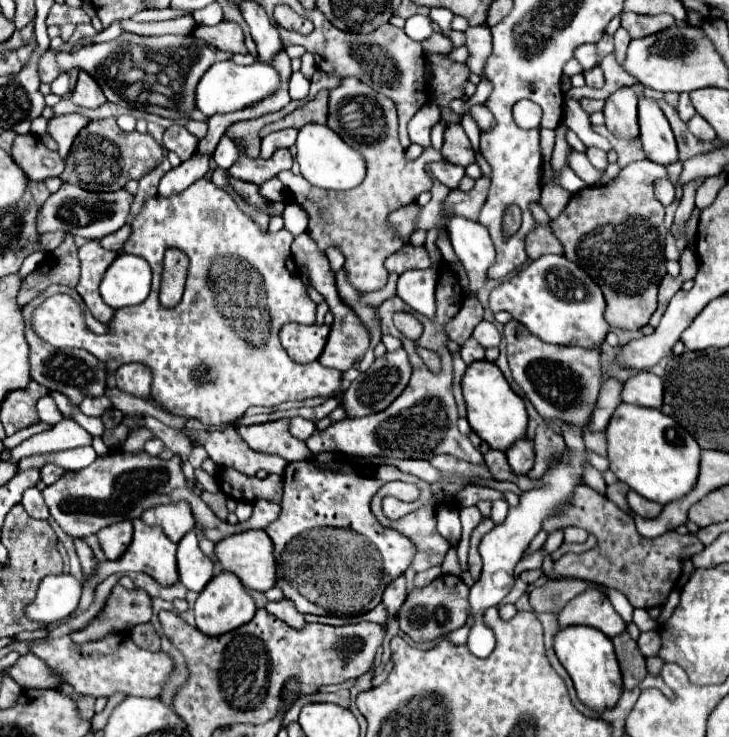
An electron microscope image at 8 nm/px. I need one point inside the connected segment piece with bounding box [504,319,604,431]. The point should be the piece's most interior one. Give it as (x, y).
(562, 383)

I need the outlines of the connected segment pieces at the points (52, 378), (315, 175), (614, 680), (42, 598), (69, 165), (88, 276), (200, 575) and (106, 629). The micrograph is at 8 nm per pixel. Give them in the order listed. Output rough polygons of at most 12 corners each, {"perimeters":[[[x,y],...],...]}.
{"perimeters":[[[24,325],[30,377],[74,405],[106,391],[88,351],[56,349]],[[332,129],[298,131],[300,173],[346,191],[366,175],[364,157]],[[594,627],[560,629],[554,649],[592,711],[614,709],[622,675]],[[50,575],[24,609],[50,627],[78,607],[82,585],[72,575]],[[90,121],[62,183],[118,191],[162,163],[150,133]],[[98,241],[80,247],[76,291],[90,313],[108,323],[114,315],[98,293],[108,263],[118,253]],[[194,531],[178,543],[180,583],[200,593],[214,563],[200,551]],[[116,585],[104,609],[72,641],[96,641],[130,631],[152,617],[142,589]]]}

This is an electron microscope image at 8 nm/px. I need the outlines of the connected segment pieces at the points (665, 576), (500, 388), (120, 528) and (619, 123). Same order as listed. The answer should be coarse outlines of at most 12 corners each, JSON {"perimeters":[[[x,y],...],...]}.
{"perimeters":[[[588,485],[542,529],[570,525],[598,545],[554,561],[552,577],[618,589],[632,607],[664,605],[696,535],[638,535]],[[496,363],[462,377],[466,417],[492,449],[526,437],[524,401]],[[132,521],[96,533],[110,561],[124,555],[132,541]],[[612,93],[604,107],[606,127],[620,139],[638,137],[636,93]]]}

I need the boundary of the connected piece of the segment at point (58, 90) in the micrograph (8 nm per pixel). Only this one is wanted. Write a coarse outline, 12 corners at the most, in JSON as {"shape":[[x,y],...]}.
{"shape":[[68,73],[52,81],[50,89],[60,97],[70,91]]}

